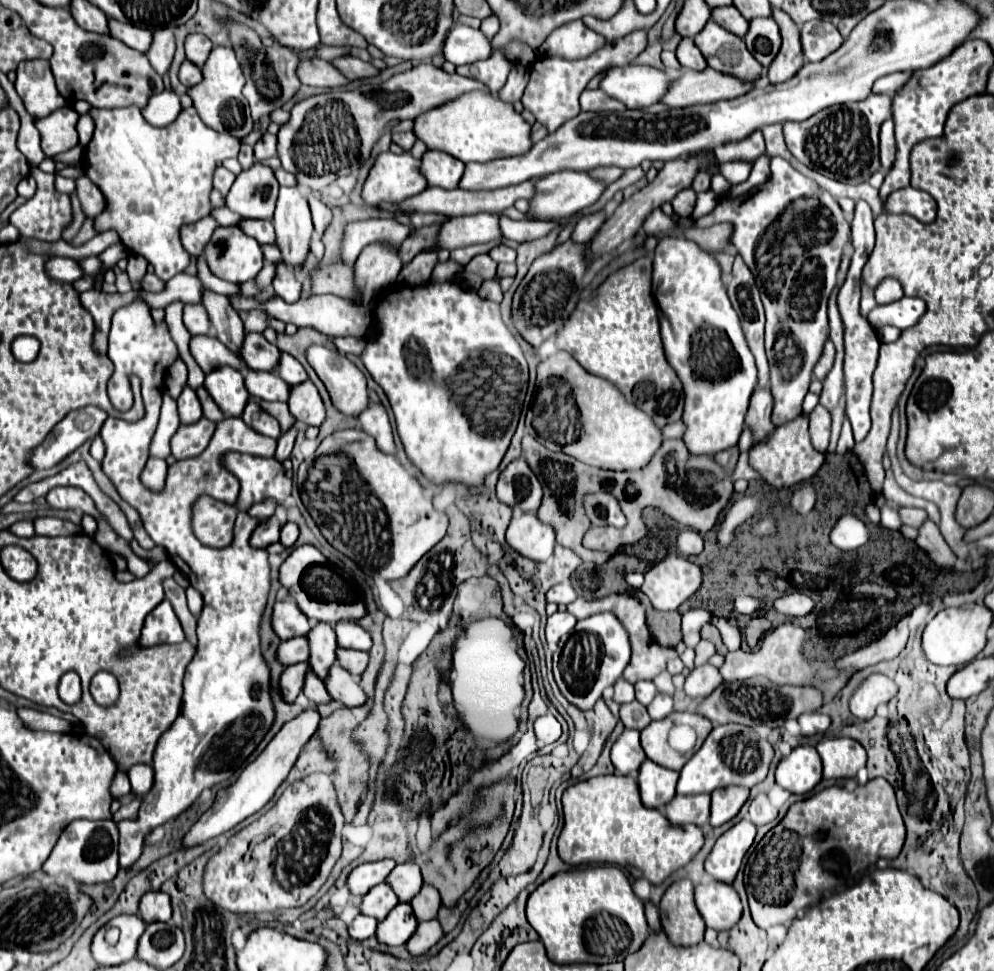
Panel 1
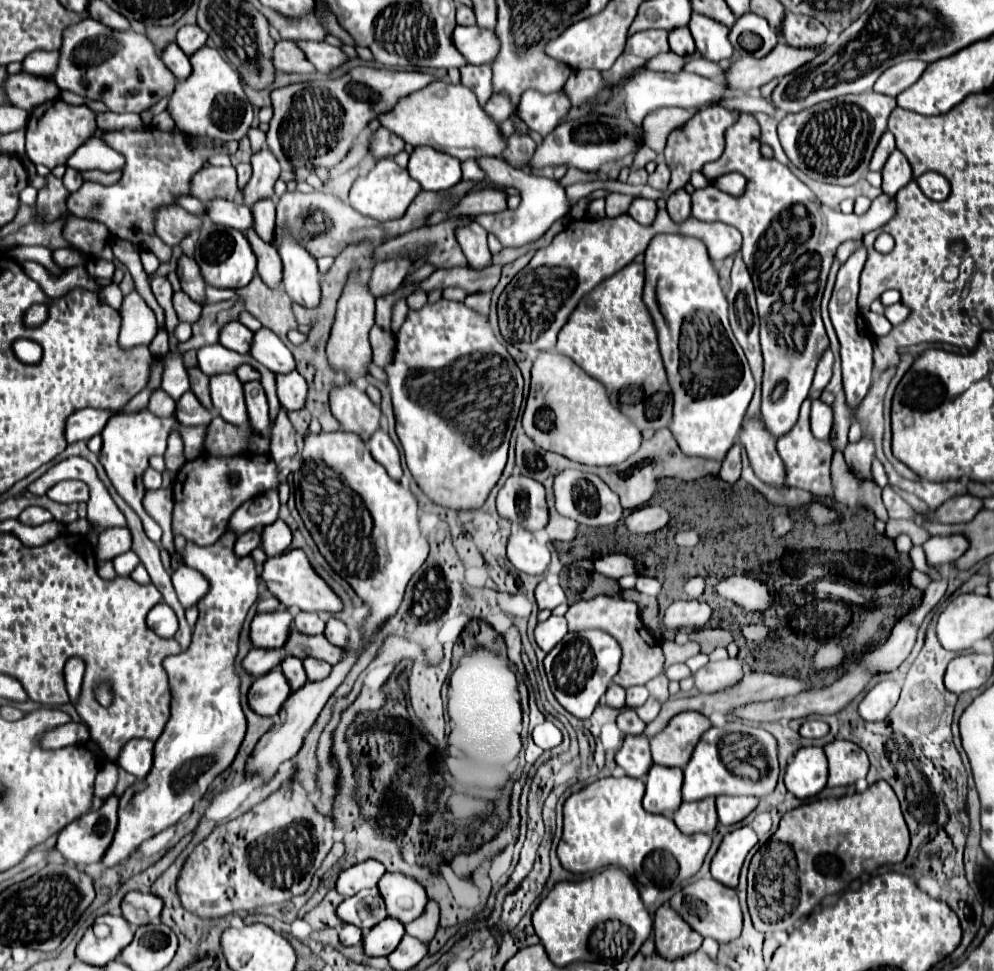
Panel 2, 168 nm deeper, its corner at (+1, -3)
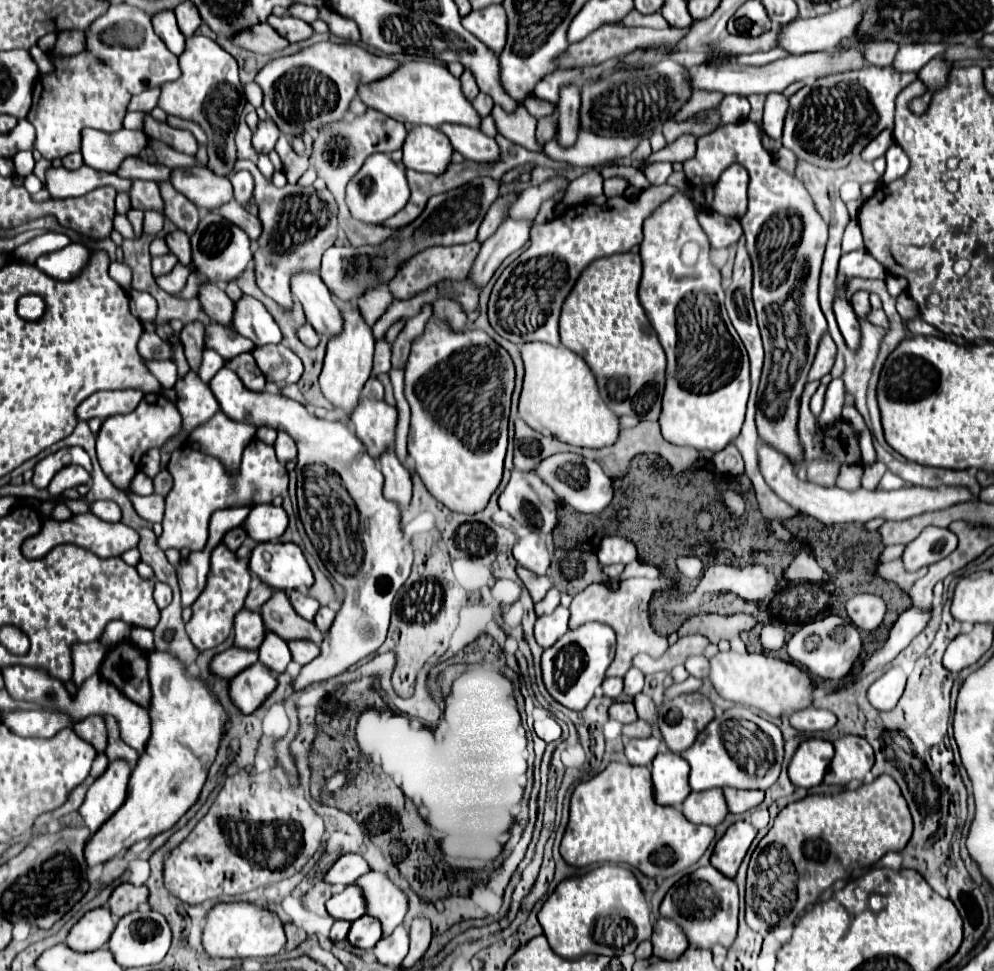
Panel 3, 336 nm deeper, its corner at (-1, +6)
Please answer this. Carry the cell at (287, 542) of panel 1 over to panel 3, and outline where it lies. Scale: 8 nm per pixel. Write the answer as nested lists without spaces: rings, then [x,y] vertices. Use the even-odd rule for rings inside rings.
[[[272,504],[254,506],[248,514],[244,528],[256,542],[278,542],[288,528],[288,516],[284,508]]]

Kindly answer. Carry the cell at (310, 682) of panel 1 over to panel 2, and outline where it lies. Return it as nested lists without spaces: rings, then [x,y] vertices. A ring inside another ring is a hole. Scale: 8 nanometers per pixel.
[[[284,657],[284,661],[280,663],[280,669],[282,669],[284,677],[288,679],[292,691],[296,691],[298,687],[302,687],[306,683],[306,673],[304,673],[302,661],[298,657]]]

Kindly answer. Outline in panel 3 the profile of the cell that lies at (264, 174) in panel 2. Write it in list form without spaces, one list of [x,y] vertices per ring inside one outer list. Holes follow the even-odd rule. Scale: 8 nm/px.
[[[270,120],[260,122],[252,136],[252,146],[258,154],[270,154],[276,146],[278,136],[280,136],[280,132],[278,132],[278,128],[274,128],[274,124],[270,124]]]

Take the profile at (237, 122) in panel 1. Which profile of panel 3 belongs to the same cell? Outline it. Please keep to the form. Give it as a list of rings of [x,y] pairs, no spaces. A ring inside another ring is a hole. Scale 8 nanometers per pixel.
[[[194,34],[186,40],[186,52],[180,56],[182,76],[176,82],[164,84],[158,106],[172,116],[198,122],[208,134],[208,164],[214,174],[226,176],[236,162],[234,132],[238,128],[238,114],[244,110],[246,98],[238,78],[238,62],[214,40]]]

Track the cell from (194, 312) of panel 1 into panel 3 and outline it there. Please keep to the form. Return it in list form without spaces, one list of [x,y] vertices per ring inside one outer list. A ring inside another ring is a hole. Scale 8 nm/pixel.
[[[178,264],[178,266],[174,266],[174,272],[170,272],[170,276],[156,278],[156,282],[168,294],[180,294],[186,286],[186,278],[188,278],[190,272],[192,272],[190,268],[182,268],[182,264]]]

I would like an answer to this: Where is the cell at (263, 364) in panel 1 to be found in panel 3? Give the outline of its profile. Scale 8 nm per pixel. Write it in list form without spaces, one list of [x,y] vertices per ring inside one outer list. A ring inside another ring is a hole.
[[[204,284],[200,290],[200,302],[204,312],[212,318],[212,322],[232,328],[234,302],[226,296],[226,292],[216,284]]]

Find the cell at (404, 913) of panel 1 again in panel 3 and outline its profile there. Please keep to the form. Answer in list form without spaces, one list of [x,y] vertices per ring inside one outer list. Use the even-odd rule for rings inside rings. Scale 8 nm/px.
[[[362,916],[362,920],[354,920],[350,928],[348,942],[356,948],[370,950],[382,938],[382,924],[372,916]]]

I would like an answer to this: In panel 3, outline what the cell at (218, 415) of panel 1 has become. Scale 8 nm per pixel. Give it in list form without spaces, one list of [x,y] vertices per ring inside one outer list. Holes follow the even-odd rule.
[[[200,322],[186,324],[184,330],[180,332],[180,340],[184,344],[184,352],[186,352],[190,368],[198,372],[202,364],[202,352],[206,350],[204,348],[204,326]]]

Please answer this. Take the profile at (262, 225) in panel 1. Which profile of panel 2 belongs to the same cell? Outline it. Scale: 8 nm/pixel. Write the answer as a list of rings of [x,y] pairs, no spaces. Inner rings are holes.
[[[212,199],[210,205],[206,205],[204,213],[212,223],[224,225],[224,227],[234,227],[246,233],[252,227],[252,213],[244,203],[240,201],[228,201],[228,199]]]

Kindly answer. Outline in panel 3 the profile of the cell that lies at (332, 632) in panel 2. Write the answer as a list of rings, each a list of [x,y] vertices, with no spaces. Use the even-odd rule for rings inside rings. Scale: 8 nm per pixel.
[[[322,606],[322,608],[318,610],[318,616],[314,618],[314,624],[318,624],[318,628],[326,634],[326,632],[330,630],[330,626],[332,626],[334,618],[336,618],[336,612],[334,612],[334,610],[330,610],[328,606]]]

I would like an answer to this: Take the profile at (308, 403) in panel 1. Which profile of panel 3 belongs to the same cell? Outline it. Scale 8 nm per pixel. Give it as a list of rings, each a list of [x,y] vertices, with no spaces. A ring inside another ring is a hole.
[[[282,344],[256,348],[252,356],[256,358],[256,364],[266,380],[272,380],[280,388],[286,384],[296,384],[304,372],[302,360]]]

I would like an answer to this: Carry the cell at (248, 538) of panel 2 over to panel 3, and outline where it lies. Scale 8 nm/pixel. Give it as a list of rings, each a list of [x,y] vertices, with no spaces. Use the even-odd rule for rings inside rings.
[[[238,526],[238,528],[234,528],[234,530],[230,530],[226,536],[224,536],[224,544],[232,550],[232,552],[236,552],[240,546],[242,546],[242,542],[246,540],[246,530],[242,528],[242,526]]]

